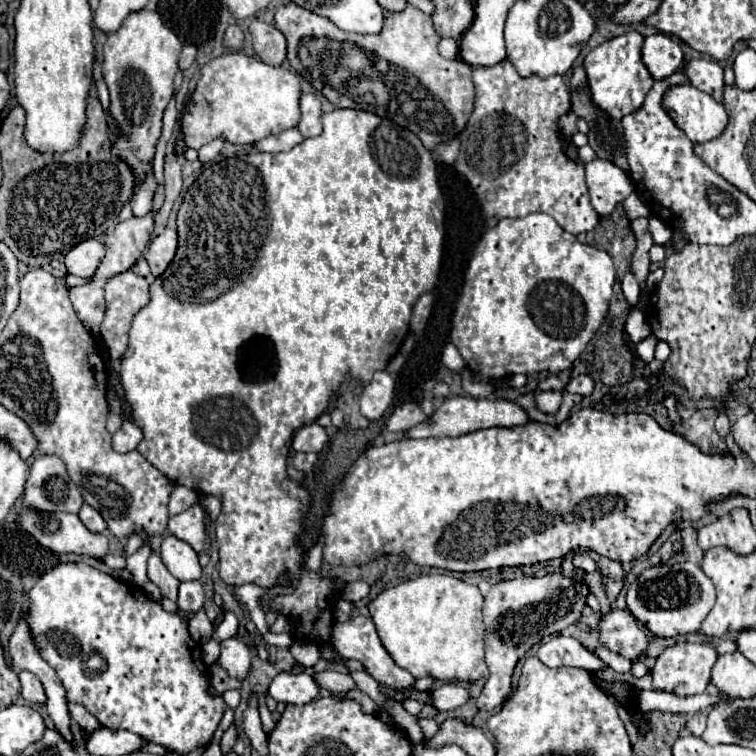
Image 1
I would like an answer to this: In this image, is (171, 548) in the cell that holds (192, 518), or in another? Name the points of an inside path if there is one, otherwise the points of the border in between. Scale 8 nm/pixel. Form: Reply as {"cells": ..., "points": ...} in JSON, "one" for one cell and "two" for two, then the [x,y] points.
{"cells":"two","points":[[167,532],[172,533],[174,536],[176,536],[176,538],[179,538],[181,541],[184,541],[186,542],[186,544],[189,544],[199,555]]}

